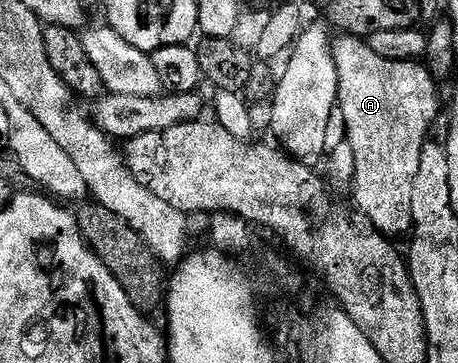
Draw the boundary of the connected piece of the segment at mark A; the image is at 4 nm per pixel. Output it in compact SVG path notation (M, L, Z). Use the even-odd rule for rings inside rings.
M339 36L333 42L339 81L337 109L344 114L347 125L346 141L353 148L355 165L355 202L360 214L375 225L384 236L406 235L413 220L413 180L417 180L417 167L421 164L423 146L429 141L427 134L439 114L439 86L434 74L418 61L398 62L377 56L366 41L350 36Z

